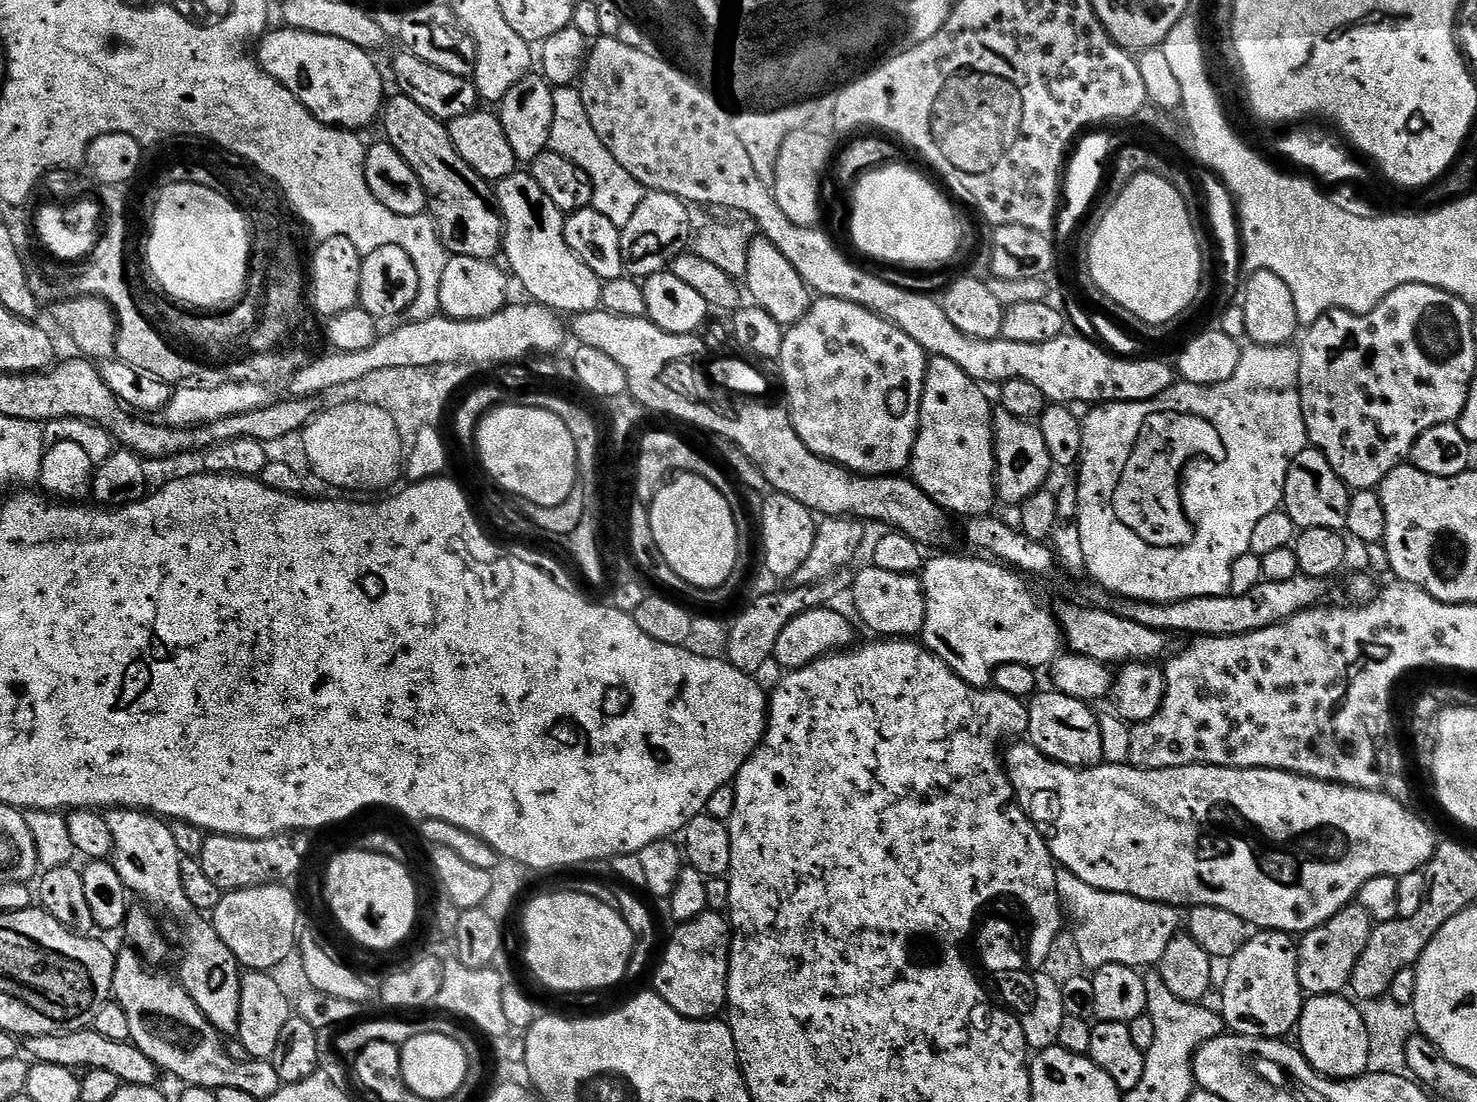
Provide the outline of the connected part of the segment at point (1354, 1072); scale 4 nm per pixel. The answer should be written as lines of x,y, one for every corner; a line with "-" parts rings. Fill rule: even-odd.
1309,995
1301,1010
1299,1032
1300,1052
1308,1059
1310,1067
1321,1076
1334,1080
1352,1080
1368,1071
1370,1038
1367,1037
1359,1007
1347,995

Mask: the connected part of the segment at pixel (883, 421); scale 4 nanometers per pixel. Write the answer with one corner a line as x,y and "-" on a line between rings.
829,296
813,299
808,308
808,313
797,324
791,325
784,332
781,354
778,359
780,380
784,383
785,390
788,391
786,407
792,416
792,425
798,434
798,438
802,438
804,445
822,459
840,464
859,475
890,476
903,473
905,471
903,468
907,466
908,459
911,461
914,456
916,431
920,429
920,403
924,397
924,379
926,378
928,361
929,357
926,355
924,348
918,346
918,342
914,342
914,338
910,338
910,334
906,334
901,328
891,324
889,320
880,319
870,310
866,310
854,302
846,302

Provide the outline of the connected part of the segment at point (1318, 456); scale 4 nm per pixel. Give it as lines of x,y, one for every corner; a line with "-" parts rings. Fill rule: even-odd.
1306,447
1290,466
1286,474
1283,511
1288,513
1297,529
1325,527
1326,530
1340,532
1347,526
1347,510
1350,489
1334,474
1334,466
1314,447

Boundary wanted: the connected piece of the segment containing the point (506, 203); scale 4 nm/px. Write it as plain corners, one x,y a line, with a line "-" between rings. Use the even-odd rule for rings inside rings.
514,170
508,176
504,176
501,180
495,181
494,184
494,200
498,205
499,211
502,213
502,252
506,257
508,255
508,264
507,267
510,269
512,267
512,272
514,275
520,279
520,284
525,288
526,291
529,292
531,299
538,304
545,304
547,308
552,309
553,312
557,314
565,314
564,312
568,312
567,314
575,314
578,312
595,312
600,308
600,299
602,298
602,281
599,276
594,274
593,270
590,270
588,266
575,256
574,252
571,250
570,246
567,245
564,240
564,229
558,223
556,224
556,218
558,218
557,213
555,211
549,210
550,212
536,212
536,208
547,208
551,209
553,207
550,198
543,193
541,186
539,186
538,182
535,181
533,176
529,174
527,171
520,172
521,170

